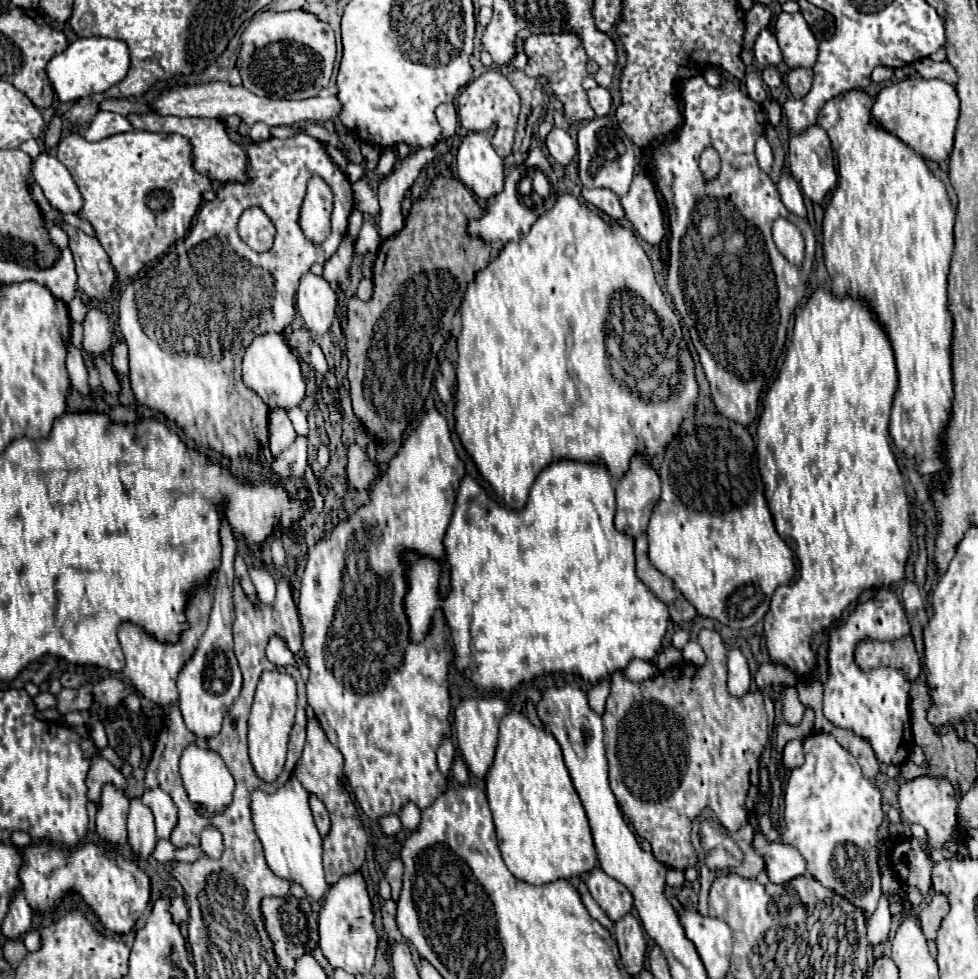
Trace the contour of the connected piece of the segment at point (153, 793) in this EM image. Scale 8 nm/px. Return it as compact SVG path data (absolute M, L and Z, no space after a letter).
M152 788L152 790L146 790L140 800L144 800L144 804L148 804L148 808L154 814L156 836L170 838L170 832L174 830L178 820L178 812L172 798L162 788Z

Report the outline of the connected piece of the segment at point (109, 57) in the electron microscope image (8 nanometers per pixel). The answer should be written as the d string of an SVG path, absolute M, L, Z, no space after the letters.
M78 38L62 54L54 56L48 62L46 74L48 74L50 86L56 92L58 100L74 102L74 100L88 98L92 94L106 92L110 86L122 82L128 72L128 66L130 66L130 56L128 56L128 48L122 40Z

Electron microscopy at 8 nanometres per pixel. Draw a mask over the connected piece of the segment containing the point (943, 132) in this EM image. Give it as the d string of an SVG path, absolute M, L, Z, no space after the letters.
M920 76L906 78L902 82L894 82L892 86L884 86L872 106L872 122L884 128L886 132L900 138L906 146L910 146L924 160L944 162L954 146L954 130L958 122L960 100L952 84L942 80L924 80Z

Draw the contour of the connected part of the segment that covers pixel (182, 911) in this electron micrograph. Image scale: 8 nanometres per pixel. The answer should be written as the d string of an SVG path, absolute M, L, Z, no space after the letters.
M176 896L172 900L170 912L172 912L172 918L176 922L186 922L188 920L188 902L186 902L186 898L184 896Z

